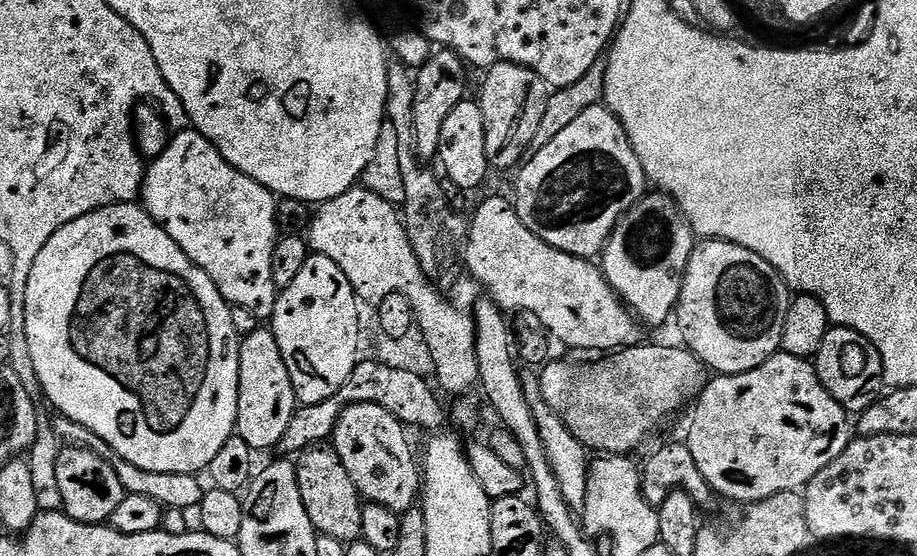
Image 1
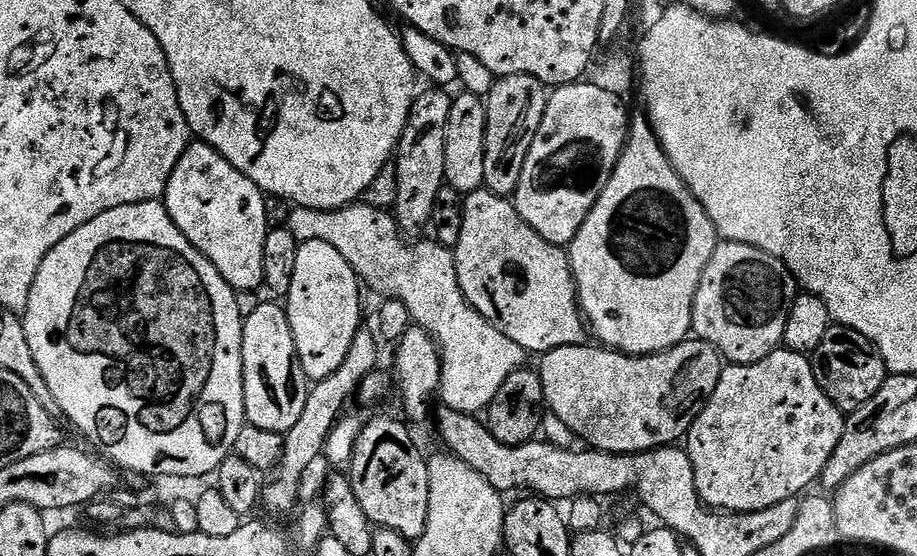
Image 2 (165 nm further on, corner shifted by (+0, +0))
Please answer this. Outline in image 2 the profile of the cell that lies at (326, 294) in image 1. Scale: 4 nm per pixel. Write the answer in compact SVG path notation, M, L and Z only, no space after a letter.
M315 240L300 245L294 262L294 282L290 282L290 294L286 298L286 311L296 353L309 381L328 378L345 361L351 342L362 327L361 287L350 262L346 262L330 242Z

